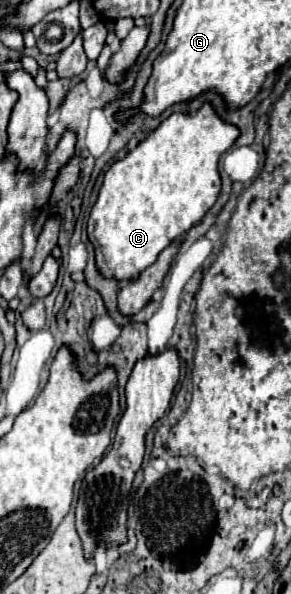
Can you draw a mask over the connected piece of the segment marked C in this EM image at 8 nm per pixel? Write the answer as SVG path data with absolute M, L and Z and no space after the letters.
M206 103L196 115L172 113L158 125L156 131L140 141L134 151L130 151L122 161L114 163L104 175L98 201L90 211L86 227L88 239L94 245L98 273L116 281L136 281L138 275L156 261L162 249L166 249L176 237L184 237L190 227L200 225L220 193L218 159L234 145L236 139L238 129L230 123L224 123Z

